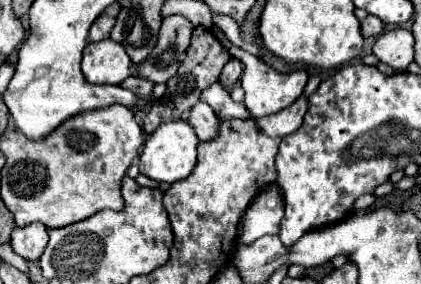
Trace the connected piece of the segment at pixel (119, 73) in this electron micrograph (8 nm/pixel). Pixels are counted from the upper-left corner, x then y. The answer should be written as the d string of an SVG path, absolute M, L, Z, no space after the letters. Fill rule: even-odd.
M112 39L88 43L82 57L82 73L90 83L120 85L130 77L130 57L124 47Z

